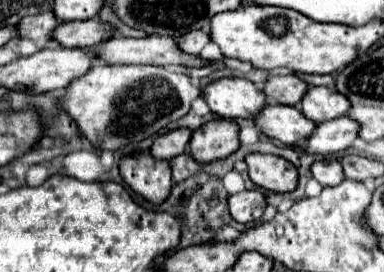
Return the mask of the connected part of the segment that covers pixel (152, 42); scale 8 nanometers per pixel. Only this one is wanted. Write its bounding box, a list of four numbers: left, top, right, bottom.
[99,35,211,68]

